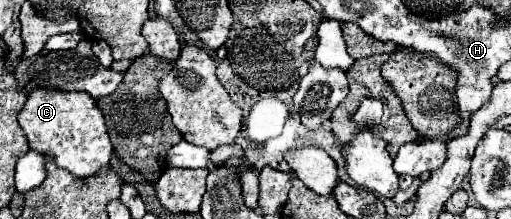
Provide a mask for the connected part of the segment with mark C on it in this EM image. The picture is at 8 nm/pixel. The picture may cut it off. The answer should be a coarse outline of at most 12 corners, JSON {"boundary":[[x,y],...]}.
{"boundary":[[36,88],[18,114],[28,146],[76,178],[112,158],[86,92]]}

